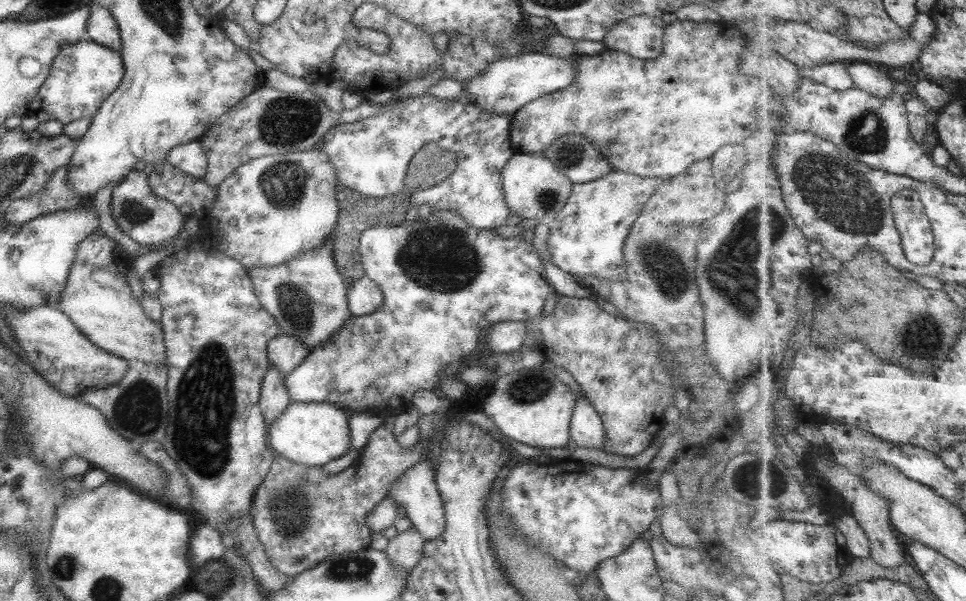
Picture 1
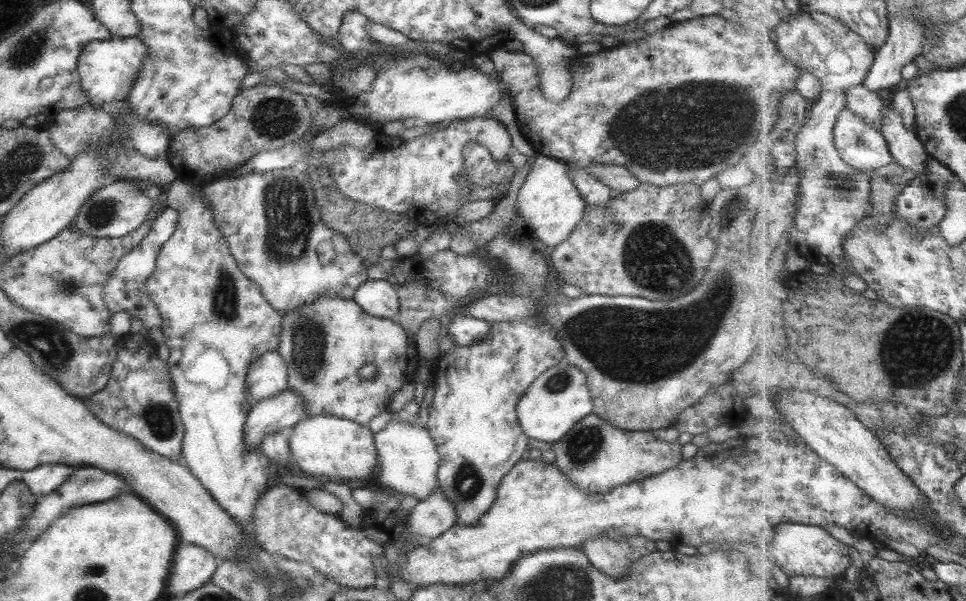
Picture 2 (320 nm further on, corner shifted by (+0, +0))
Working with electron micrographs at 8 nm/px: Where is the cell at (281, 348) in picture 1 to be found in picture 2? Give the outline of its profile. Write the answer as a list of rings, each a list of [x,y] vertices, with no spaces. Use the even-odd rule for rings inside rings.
[[[277,352],[254,359],[245,375],[246,396],[251,403],[275,396],[288,388],[285,362]]]

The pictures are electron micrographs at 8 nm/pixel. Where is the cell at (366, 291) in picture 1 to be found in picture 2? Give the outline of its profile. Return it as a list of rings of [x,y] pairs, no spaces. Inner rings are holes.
[[[367,279],[353,294],[353,303],[368,316],[391,319],[398,310],[398,297],[393,285],[383,280]]]

